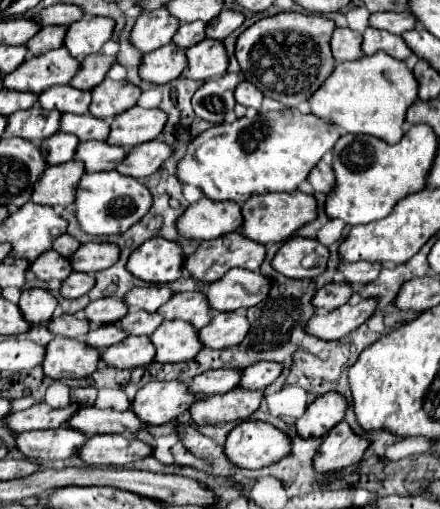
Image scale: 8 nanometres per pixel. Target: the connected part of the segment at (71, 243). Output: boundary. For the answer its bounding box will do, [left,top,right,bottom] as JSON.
[54,234,80,258]

